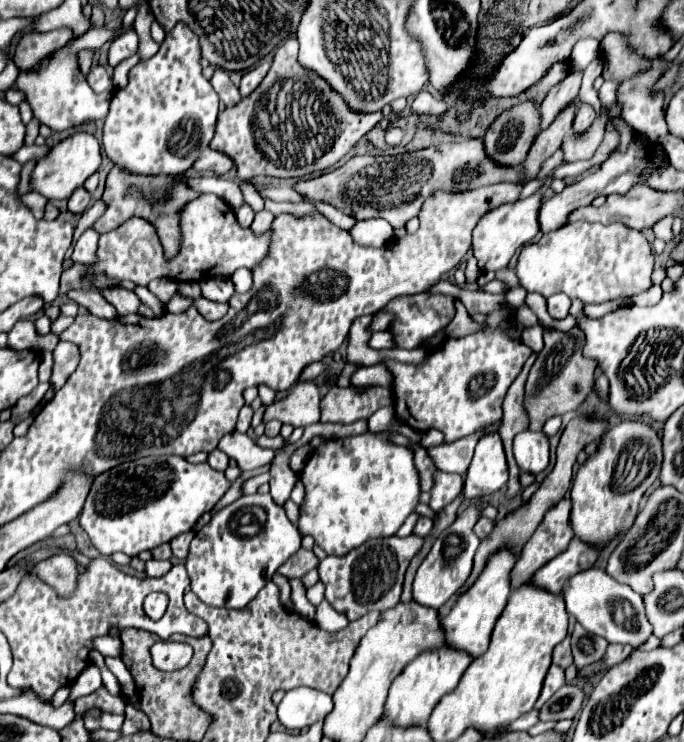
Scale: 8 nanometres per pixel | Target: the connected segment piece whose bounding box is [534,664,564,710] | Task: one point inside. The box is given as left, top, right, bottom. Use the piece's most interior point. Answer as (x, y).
(555, 678)

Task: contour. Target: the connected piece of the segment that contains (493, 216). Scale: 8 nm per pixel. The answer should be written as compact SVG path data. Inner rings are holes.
M542 186L536 194L528 196L526 200L520 202L512 202L506 206L500 206L492 212L488 212L478 226L474 228L474 240L472 240L472 252L478 260L478 268L486 270L486 272L498 272L502 268L508 266L510 258L514 256L514 252L524 246L526 242L534 240L534 236L538 234L538 224L536 224L536 208L540 208L542 204L542 194L548 190L548 186Z

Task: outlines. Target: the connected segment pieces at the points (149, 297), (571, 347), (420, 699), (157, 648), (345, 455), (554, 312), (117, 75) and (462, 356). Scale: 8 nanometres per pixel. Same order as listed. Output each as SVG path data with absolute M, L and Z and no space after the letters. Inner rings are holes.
M136 286L134 292L142 302L148 306L152 306L152 310L154 310L156 316L162 316L164 314L164 306L162 306L162 303L146 287Z
M574 326L568 332L556 328L544 328L544 348L540 350L528 374L524 390L524 410L530 422L528 430L540 432L550 416L562 416L566 412L574 412L590 394L598 362L594 358L584 358L582 348L584 348L584 332L580 328Z
M442 646L438 650L426 650L420 656L416 656L406 668L396 676L396 680L390 686L390 694L386 700L386 716L396 726L414 726L428 720L432 714L432 708L440 702L440 698L456 688L460 682L460 676L472 662L472 656L468 652L462 652L452 646Z
M156 642L152 646L152 664L154 668L160 668L162 672L180 670L182 664L188 664L192 650L184 642Z
M372 432L348 438L330 438L310 454L306 466L302 468L300 480L306 488L306 504L300 510L298 530L300 534L310 534L316 540L316 544L322 550L326 550L326 554L344 556L370 538L394 536L406 520L406 516L416 508L420 486L412 452L406 446L390 444L388 438L390 434Z
M552 294L548 298L548 312L554 320L562 320L568 316L570 310L570 298L564 294Z
M132 56L132 58L124 60L122 64L118 64L118 66L114 68L114 76L112 76L114 88L124 88L124 86L128 84L128 72L130 72L130 68L134 68L138 62L140 62L140 56Z
M494 310L486 314L484 328L462 338L448 338L444 344L430 350L422 364L402 364L398 360L382 360L392 374L392 396L396 420L416 432L440 430L444 444L466 438L490 424L502 420L502 400L506 390L520 374L532 350L512 340L502 328L510 312ZM474 378L474 398L470 394L470 380Z

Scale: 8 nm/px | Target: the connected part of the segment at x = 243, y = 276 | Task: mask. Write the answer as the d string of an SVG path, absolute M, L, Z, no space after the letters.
M240 268L240 270L236 270L236 272L230 276L230 280L232 280L232 284L234 284L234 290L236 290L238 294L244 294L244 292L248 292L248 288L252 286L252 276L250 276L250 270L246 270L246 268Z

